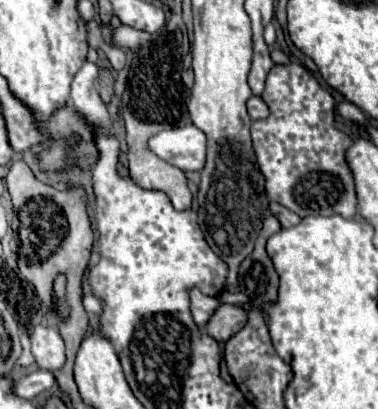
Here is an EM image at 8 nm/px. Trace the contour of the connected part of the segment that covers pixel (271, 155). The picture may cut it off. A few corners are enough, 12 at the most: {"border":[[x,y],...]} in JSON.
{"border":[[273,66],[251,124],[265,194],[301,218],[353,218],[333,96]]}

